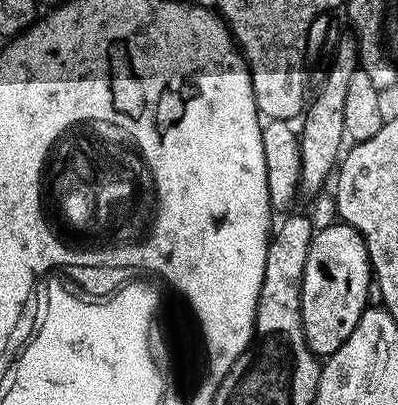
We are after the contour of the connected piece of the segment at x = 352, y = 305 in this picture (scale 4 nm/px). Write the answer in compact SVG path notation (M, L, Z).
M334 221L328 227L319 227L309 245L309 257L305 261L303 274L303 292L301 293L301 317L303 332L307 338L309 349L316 357L326 357L337 349L353 333L353 329L361 321L363 312L368 310L367 294L373 291L373 272L371 259L367 256L367 246L363 234L353 229L348 223Z

